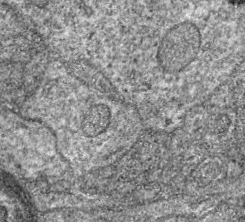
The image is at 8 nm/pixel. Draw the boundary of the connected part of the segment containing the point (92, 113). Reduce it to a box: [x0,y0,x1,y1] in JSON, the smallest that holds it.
[18,57,144,179]

